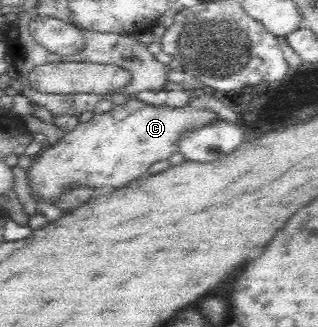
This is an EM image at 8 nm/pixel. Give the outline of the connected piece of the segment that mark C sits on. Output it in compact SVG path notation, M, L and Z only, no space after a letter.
M129 97L122 104L113 105L107 112L95 113L87 122L79 122L72 132L65 133L64 138L56 146L44 146L43 150L36 155L37 161L28 175L32 196L36 199L36 194L39 194L53 204L62 190L67 189L70 185L75 187L88 184L88 186L120 188L120 186L140 178L152 164L156 164L160 160L168 160L170 156L180 153L180 140L184 138L186 132L196 132L196 130L206 128L218 120L219 116L214 109L210 109L202 103L186 103L180 107L173 107L152 105Z

